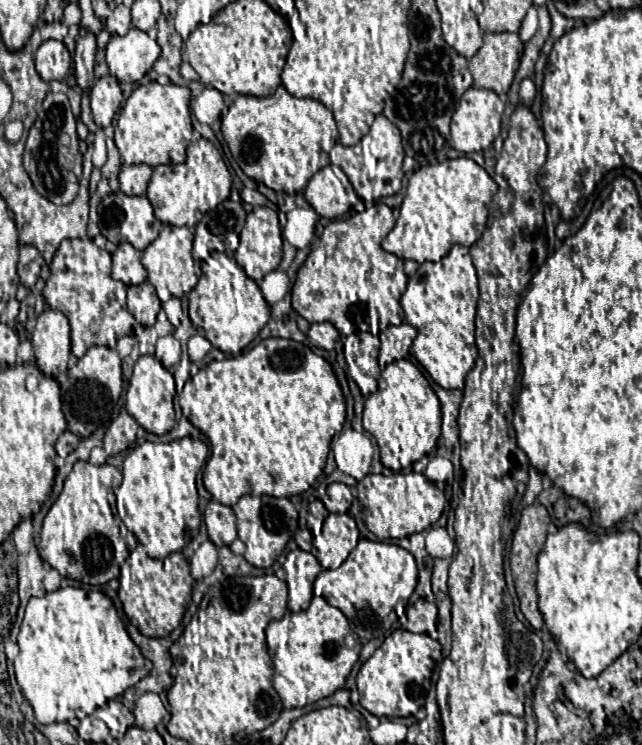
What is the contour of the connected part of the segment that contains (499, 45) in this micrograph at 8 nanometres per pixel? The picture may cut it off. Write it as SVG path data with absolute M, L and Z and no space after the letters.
M484 34L482 48L470 60L470 72L476 88L488 88L506 94L519 66L522 42L518 34Z

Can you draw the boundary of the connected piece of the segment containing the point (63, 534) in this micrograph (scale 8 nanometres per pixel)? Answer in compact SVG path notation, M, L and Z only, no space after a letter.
M78 460L64 480L58 500L48 510L40 534L40 558L56 568L64 578L82 584L108 584L120 576L120 566L128 558L126 548L128 529L116 516L114 490L122 482L122 472L110 464L94 466Z

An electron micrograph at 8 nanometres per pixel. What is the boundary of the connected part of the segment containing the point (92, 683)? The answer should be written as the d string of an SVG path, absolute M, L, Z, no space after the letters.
M72 586L44 594L42 598L32 598L26 606L16 642L20 648L20 654L14 658L16 680L28 704L34 708L38 722L42 724L68 722L70 718L84 719L106 705L107 700L138 684L138 680L144 678L152 668L152 664L142 656L140 648L124 630L112 600L102 592L86 592Z

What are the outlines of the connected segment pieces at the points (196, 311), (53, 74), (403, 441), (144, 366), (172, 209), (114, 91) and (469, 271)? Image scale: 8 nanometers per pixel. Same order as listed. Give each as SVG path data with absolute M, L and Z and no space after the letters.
M212 252L202 262L202 276L196 288L188 294L190 300L190 320L210 344L224 354L238 354L244 350L258 332L266 326L270 318L270 306L262 298L258 284L246 276L246 272L236 264L236 260L228 258L225 252Z
M46 40L36 50L36 72L44 82L50 80L64 80L70 72L72 58L66 46L58 40Z
M396 360L382 370L378 392L366 400L362 414L364 430L376 438L382 464L392 472L410 470L414 462L436 448L440 422L440 400L430 388L426 376L410 360Z
M140 356L134 366L134 374L130 378L126 390L126 410L128 414L148 432L166 434L174 426L174 397L176 395L175 380L172 374L154 358L154 356Z
M200 138L188 144L186 162L154 168L152 180L148 184L148 200L160 222L194 228L204 212L213 210L229 197L232 184L230 172L216 146L210 140Z
M112 74L96 78L90 90L90 100L92 100L92 114L96 124L102 128L108 126L122 102L122 90L118 80Z
M458 244L438 264L434 262L420 264L418 272L408 280L408 288L402 294L400 304L404 308L404 318L408 324L412 324L418 330L418 336L414 338L414 344L412 344L412 354L424 366L424 370L432 376L432 380L446 390L462 390L466 374L474 368L474 362L478 356L478 350L474 344L476 302L478 302L476 270L468 254L468 248L458 246Z

